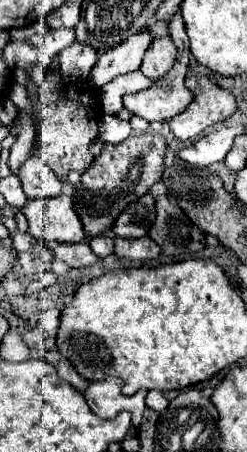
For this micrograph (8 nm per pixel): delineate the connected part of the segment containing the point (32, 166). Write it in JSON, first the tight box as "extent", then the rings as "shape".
{"extent":[19,153,63,199],"shape":[[[31,153],[31,157],[19,169],[19,179],[29,199],[57,197],[61,195],[61,189],[63,189],[63,183],[57,179],[57,175],[49,169],[47,163],[35,157],[35,153]]]}

